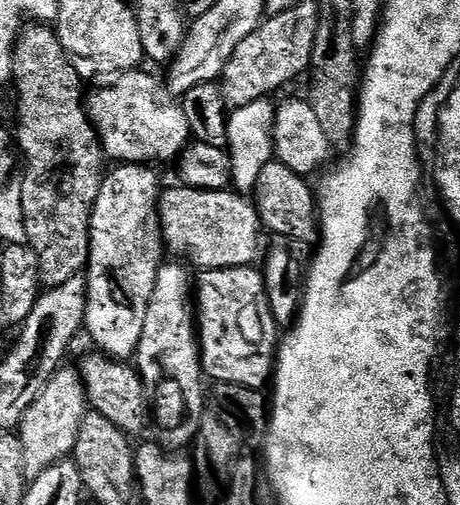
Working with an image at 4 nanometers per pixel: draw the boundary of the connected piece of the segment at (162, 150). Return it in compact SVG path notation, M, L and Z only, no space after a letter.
M137 68L121 73L112 83L110 88L104 88L101 92L93 94L92 99L87 99L87 115L90 122L98 132L99 140L102 141L103 155L114 162L133 164L154 164L154 161L175 161L181 157L192 140L193 132L188 124L187 115L184 114L181 105L170 104L161 94L162 90L157 78Z

